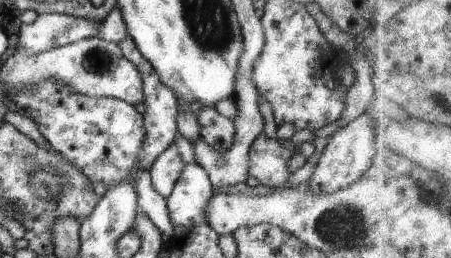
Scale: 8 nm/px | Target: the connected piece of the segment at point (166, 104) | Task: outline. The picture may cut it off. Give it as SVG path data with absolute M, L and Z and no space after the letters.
M129 35L117 44L125 58L128 58L129 62L132 62L141 73L144 94L143 103L147 106L147 112L143 115L146 137L137 164L142 169L149 169L153 161L174 142L175 134L177 134L176 118L179 113L178 96L161 80L161 77L155 72L151 63L147 62L147 59L139 52L135 41Z

